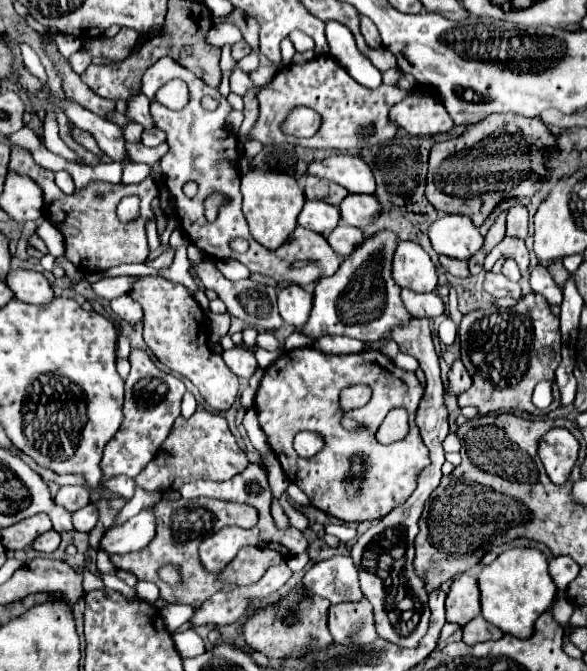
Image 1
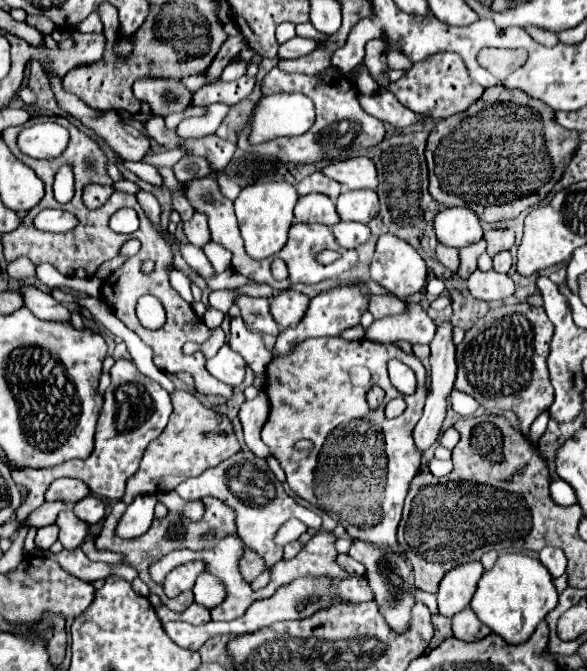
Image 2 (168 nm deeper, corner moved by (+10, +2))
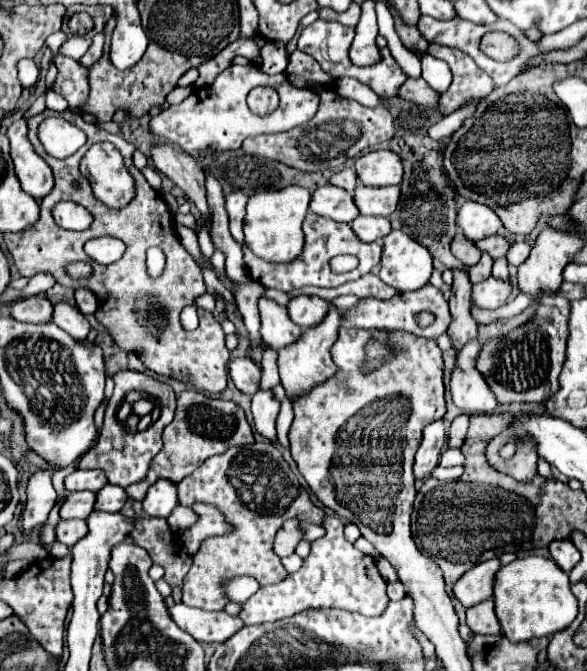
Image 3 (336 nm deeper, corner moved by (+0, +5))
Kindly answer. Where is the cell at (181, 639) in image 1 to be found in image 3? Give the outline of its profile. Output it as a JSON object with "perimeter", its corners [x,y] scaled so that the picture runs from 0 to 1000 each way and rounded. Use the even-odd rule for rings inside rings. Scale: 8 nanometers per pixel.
{"perimeter":[[[313,899],[296,902],[290,917],[337,958],[378,958],[412,934],[409,921],[392,920],[385,911],[344,911]]]}

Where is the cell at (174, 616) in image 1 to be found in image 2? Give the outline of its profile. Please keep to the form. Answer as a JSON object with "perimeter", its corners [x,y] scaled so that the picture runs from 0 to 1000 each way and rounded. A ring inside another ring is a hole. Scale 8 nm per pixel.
{"perimeter":[[[341,855],[327,882],[330,882],[330,897],[348,903],[348,906],[365,906],[382,894],[375,888],[382,882],[378,873],[375,873],[375,864],[368,864],[358,855]]]}

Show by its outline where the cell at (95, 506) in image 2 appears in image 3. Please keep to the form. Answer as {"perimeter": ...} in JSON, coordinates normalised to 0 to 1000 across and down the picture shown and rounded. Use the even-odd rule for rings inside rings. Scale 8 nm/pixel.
{"perimeter":[[[187,720],[181,726],[174,726],[164,741],[167,741],[164,762],[181,762],[181,765],[201,765],[211,756],[211,750],[218,747],[215,732],[208,726],[187,723]]]}

